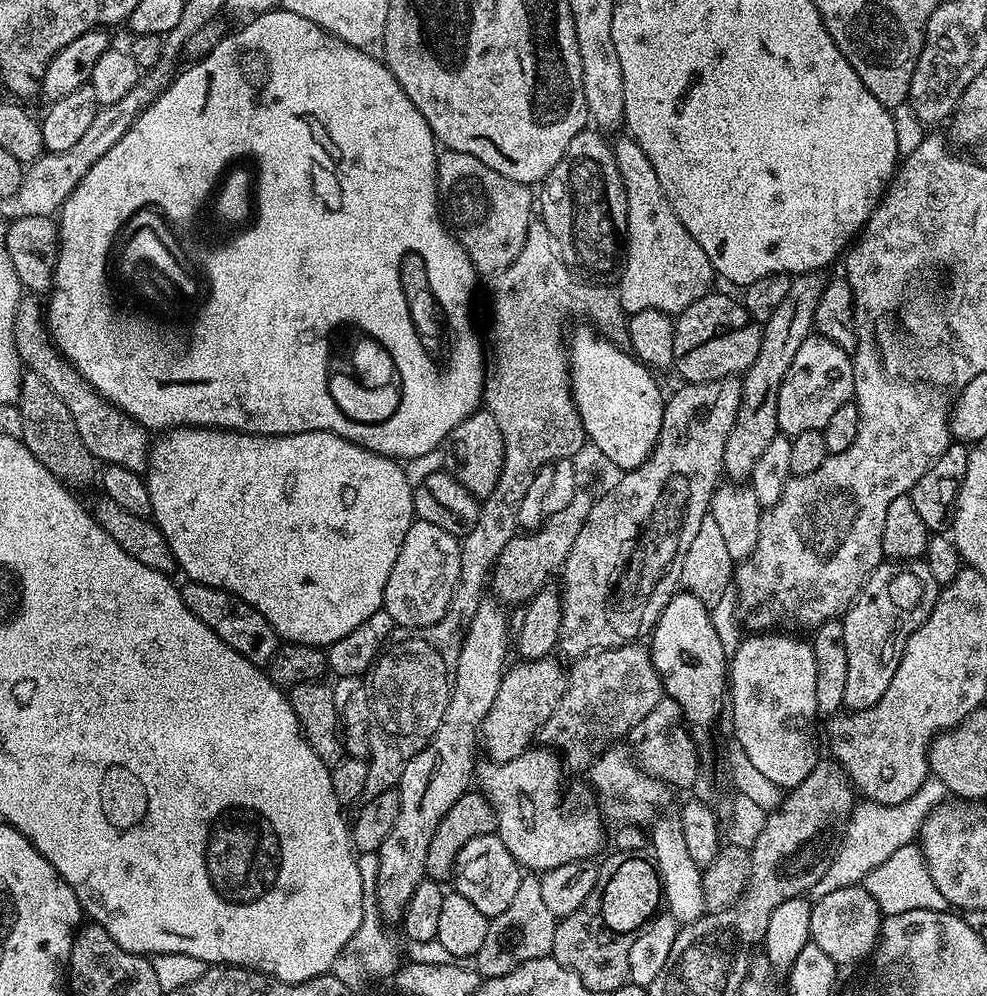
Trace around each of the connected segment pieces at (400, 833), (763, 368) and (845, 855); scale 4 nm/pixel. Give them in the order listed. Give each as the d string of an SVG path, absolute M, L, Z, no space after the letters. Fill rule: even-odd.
M486 598L478 606L478 614L464 631L462 650L458 654L458 670L456 671L456 685L450 694L450 706L446 706L446 714L442 714L442 722L436 733L432 735L428 745L410 762L406 762L406 770L402 770L402 778L398 785L400 794L400 809L398 818L394 822L394 830L386 834L386 842L382 842L378 856L377 902L380 915L385 921L399 921L404 914L404 907L410 902L410 894L426 879L426 850L430 850L430 842L434 839L434 832L442 818L446 818L446 810L462 798L462 794L469 791L474 780L474 764L472 768L472 747L477 747L480 723L486 718L490 706L494 702L494 694L498 694L500 679L506 671L504 659L508 656L509 613L495 599Z
M805 272L803 276L795 277L789 294L774 310L769 320L762 324L762 350L758 350L758 358L754 358L752 365L742 373L742 398L738 402L734 426L730 426L730 438L726 438L723 473L729 481L747 481L752 475L755 463L762 458L762 454L766 454L766 446L770 446L770 442L774 442L780 432L778 394L790 370L790 362L794 362L802 342L806 342L806 338L813 335L818 298L822 298L826 283L825 277L822 277L820 272Z
M929 778L922 782L922 786L910 798L906 798L906 802L898 802L897 804L874 804L871 802L860 802L851 809L848 817L848 825L845 826L843 833L833 851L832 861L826 870L826 874L822 874L822 878L818 878L818 882L814 882L811 895L819 898L830 894L830 890L842 890L843 888L851 888L859 885L867 878L872 870L882 865L882 862L889 858L890 854L896 853L902 846L913 843L920 835L920 827L922 822L926 822L926 818L937 808L943 804L949 790L945 784L935 778Z

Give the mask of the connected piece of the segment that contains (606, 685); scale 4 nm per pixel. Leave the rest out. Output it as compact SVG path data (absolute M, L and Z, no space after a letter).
M640 642L624 644L621 648L606 648L579 657L573 663L576 665L570 668L568 688L564 691L562 702L558 702L554 714L550 714L550 718L546 718L546 722L540 727L539 743L556 750L565 748L568 752L580 748L582 755L595 757L596 748L604 750L611 745L608 744L611 740L620 740L623 736L625 739L632 728L638 726L638 722L642 722L642 718L650 714L650 710L654 710L654 706L665 695L662 677L656 672L652 653L642 645Z

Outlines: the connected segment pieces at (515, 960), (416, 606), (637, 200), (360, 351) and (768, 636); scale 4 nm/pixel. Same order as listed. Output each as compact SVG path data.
M521 875L520 885L510 906L506 906L506 910L502 910L502 914L491 917L490 921L486 940L474 957L474 967L481 977L505 976L534 958L551 956L558 918L554 914L550 914L546 901L542 899L539 875Z
M413 519L406 538L402 538L402 550L398 550L394 570L390 570L390 578L386 578L383 611L390 614L396 628L425 628L438 622L438 618L446 614L461 566L457 537L446 534L446 530L431 522Z
M620 135L615 137L616 144L614 140L611 145L626 190L628 215L626 251L618 276L620 304L628 314L647 308L669 314L682 313L686 306L713 291L712 263L710 258L706 258L706 250L702 250L702 246L690 238L690 230L686 230L678 214L674 214L664 196L662 182L658 182L658 174L654 174L654 166L650 166L650 158L646 158L642 146L638 146L631 136Z
M328 332L328 356L324 356L324 392L328 392L328 400L332 400L332 408L348 420L348 424L360 424L360 428L384 428L396 412L400 412L400 404L404 404L404 372L400 372L400 364L396 364L396 356L392 356L392 348L376 336L376 332Z
M779 631L762 632L759 634L745 635L745 640L733 651L730 656L730 712L732 708L732 736L738 742L742 742L742 750L746 750L746 758L754 762L754 767L761 772L770 782L774 782L782 790L791 790L816 769L818 757L816 757L816 720L818 713L815 702L815 676L816 664L814 660L814 650L807 639L796 634L781 634Z

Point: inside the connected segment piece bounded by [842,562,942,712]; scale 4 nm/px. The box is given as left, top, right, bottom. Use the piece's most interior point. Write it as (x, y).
(898, 596)

